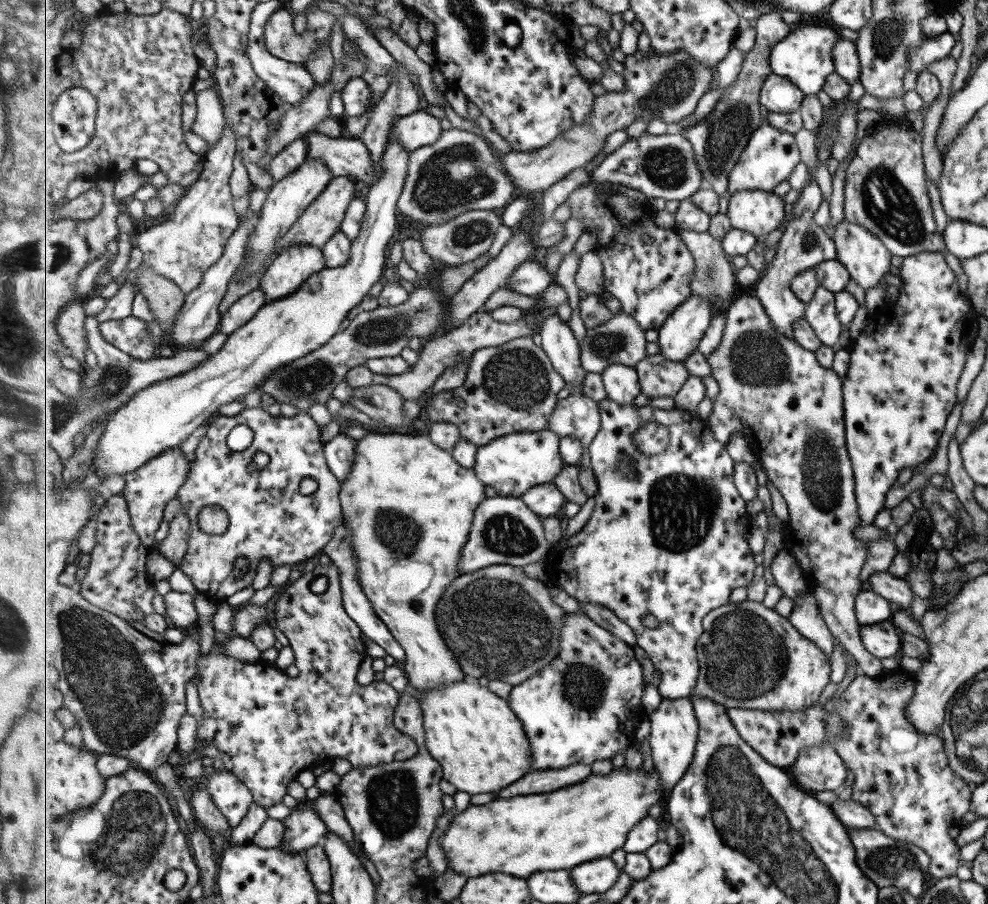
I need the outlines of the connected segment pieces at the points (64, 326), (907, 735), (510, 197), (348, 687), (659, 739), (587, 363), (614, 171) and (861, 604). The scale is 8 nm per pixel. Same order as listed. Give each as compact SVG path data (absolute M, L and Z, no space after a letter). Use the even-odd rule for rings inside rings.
M74 302L63 308L62 314L58 318L58 331L64 345L71 348L75 358L79 358L81 362L85 360L87 348L90 348L86 329L87 318L88 315L85 314L83 305Z
M856 675L854 679L847 685L845 690L834 699L827 699L823 708L818 707L817 703L809 708L805 708L803 712L769 712L769 710L745 710L745 708L729 710L729 716L735 723L742 737L757 751L760 752L771 764L779 765L788 770L797 762L797 757L803 747L812 747L822 745L823 743L833 744L836 752L842 757L845 762L845 767L849 772L853 772L853 783L851 785L850 798L857 804L864 806L874 816L876 828L879 829L885 836L893 838L897 841L911 844L921 849L928 856L927 872L933 880L943 877L953 876L956 874L956 868L962 863L959 857L959 847L954 839L949 836L948 828L950 826L958 826L961 822L961 816L969 810L970 794L972 793L971 785L961 780L957 774L949 768L949 763L944 753L944 744L942 740L935 734L927 734L919 732L907 719L903 716L903 711L907 709L910 698L915 694L915 683L913 678L903 678L902 676L877 676L869 678L867 675Z
M455 127L444 130L441 138L431 146L423 146L410 153L406 186L398 202L398 210L415 221L431 225L442 225L472 210L500 212L517 197L516 186L507 174L506 166L492 150L492 146L473 131Z
M333 560L327 565L316 564L312 572L304 573L293 583L288 583L283 587L280 597L275 605L275 614L277 620L277 628L288 638L289 644L292 649L296 652L296 667L299 669L299 673L296 677L287 676L287 672L284 671L284 668L279 668L279 665L275 662L272 663L270 660L265 660L264 658L259 659L255 663L245 663L239 661L238 658L234 656L227 656L224 653L224 646L233 638L233 633L223 633L220 631L216 632L216 638L214 638L214 644L208 652L204 654L201 652L202 656L199 659L198 666L198 676L199 684L197 684L197 689L199 692L199 700L201 702L201 707L203 712L201 714L200 727L198 730L197 738L197 752L195 756L197 759L201 760L204 754L202 750L207 747L212 747L217 745L217 748L220 751L226 751L233 761L233 773L238 776L238 779L245 783L254 794L254 802L259 803L265 808L271 808L283 800L283 796L287 796L289 785L295 781L295 776L303 770L311 770L316 766L321 766L325 763L330 763L335 760L335 758L344 758L347 760L352 767L357 768L358 766L377 766L378 764L383 763L393 763L397 761L405 761L409 758L413 758L419 750L419 745L415 742L414 738L407 737L404 732L398 729L394 723L395 710L398 707L399 699L401 698L401 693L394 687L391 686L385 680L374 680L371 684L367 686L360 685L358 683L358 674L362 664L367 658L367 646L363 642L364 634L362 628L348 615L344 600L342 597L342 578L337 565L333 563ZM317 577L325 577L328 581L328 587L321 594L316 594L311 590L311 582ZM295 700L302 700L304 703L304 708L302 707L303 714L299 716L293 708L293 702Z
M689 697L664 698L659 709L650 716L652 734L649 738L653 766L660 772L667 795L673 792L675 785L686 775L698 746L700 724L695 716L694 701Z
M623 310L614 314L605 324L586 329L580 343L582 344L582 365L587 372L602 374L610 364L617 363L634 367L648 355L645 331L632 314Z
M646 131L627 139L619 148L609 153L592 171L592 177L579 187L591 182L610 182L625 185L644 192L651 198L666 200L691 199L704 184L692 142L681 133L655 136Z
M871 589L859 591L854 598L854 613L861 626L889 620L893 608L888 600Z

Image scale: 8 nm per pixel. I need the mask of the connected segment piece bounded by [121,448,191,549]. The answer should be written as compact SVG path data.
M173 448L165 451L165 454L147 462L135 472L125 474L125 486L121 492L127 500L129 511L132 517L132 525L139 533L143 544L152 549L157 544L156 532L164 521L164 510L171 500L178 498L179 491L187 482L187 475L190 472L189 458L185 452Z

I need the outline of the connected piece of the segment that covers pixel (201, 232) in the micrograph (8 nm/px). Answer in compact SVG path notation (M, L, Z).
M227 120L222 139L205 155L202 175L187 188L176 204L173 216L133 236L134 246L142 251L143 261L149 263L155 272L175 281L187 295L203 282L207 270L221 260L227 243L240 227L241 220L231 188L236 138Z

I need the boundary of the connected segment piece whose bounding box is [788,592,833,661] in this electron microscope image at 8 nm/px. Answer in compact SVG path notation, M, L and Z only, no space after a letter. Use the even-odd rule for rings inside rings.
M811 592L809 595L801 593L793 603L793 609L788 617L791 624L794 624L804 637L811 639L826 654L829 661L833 638L820 615L814 596Z

